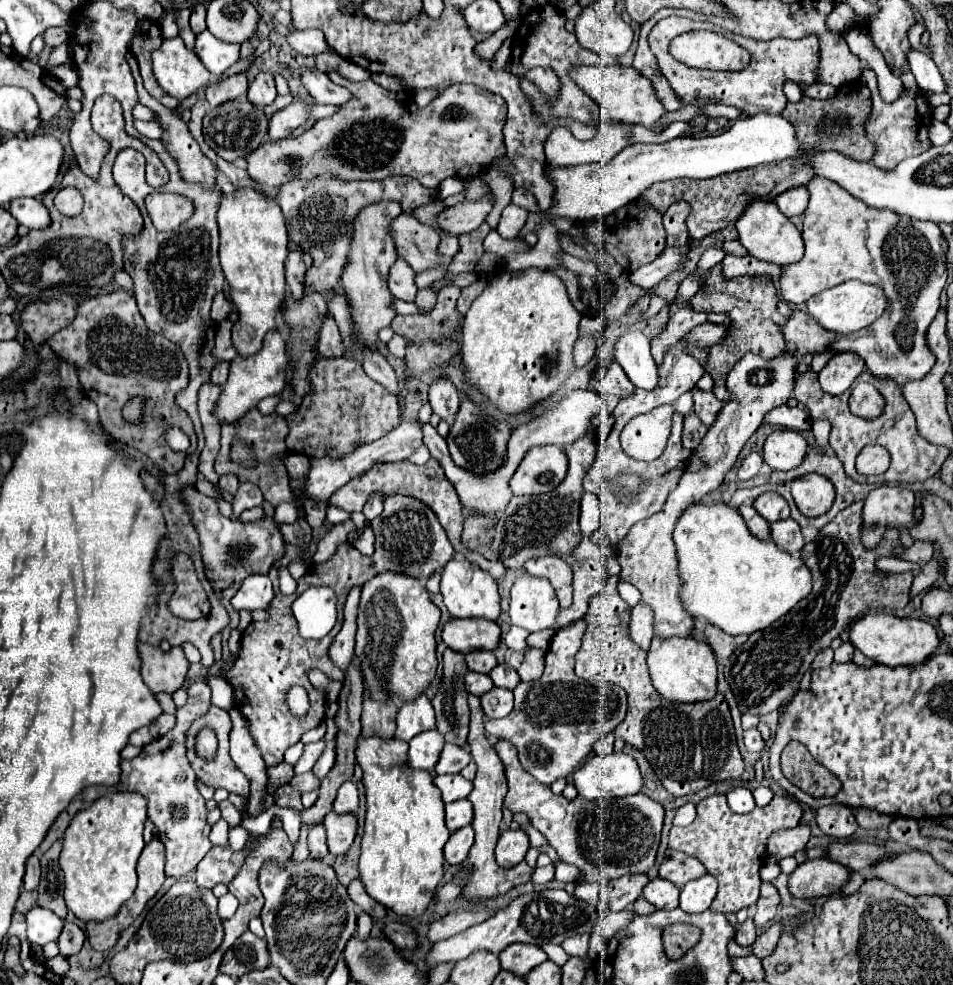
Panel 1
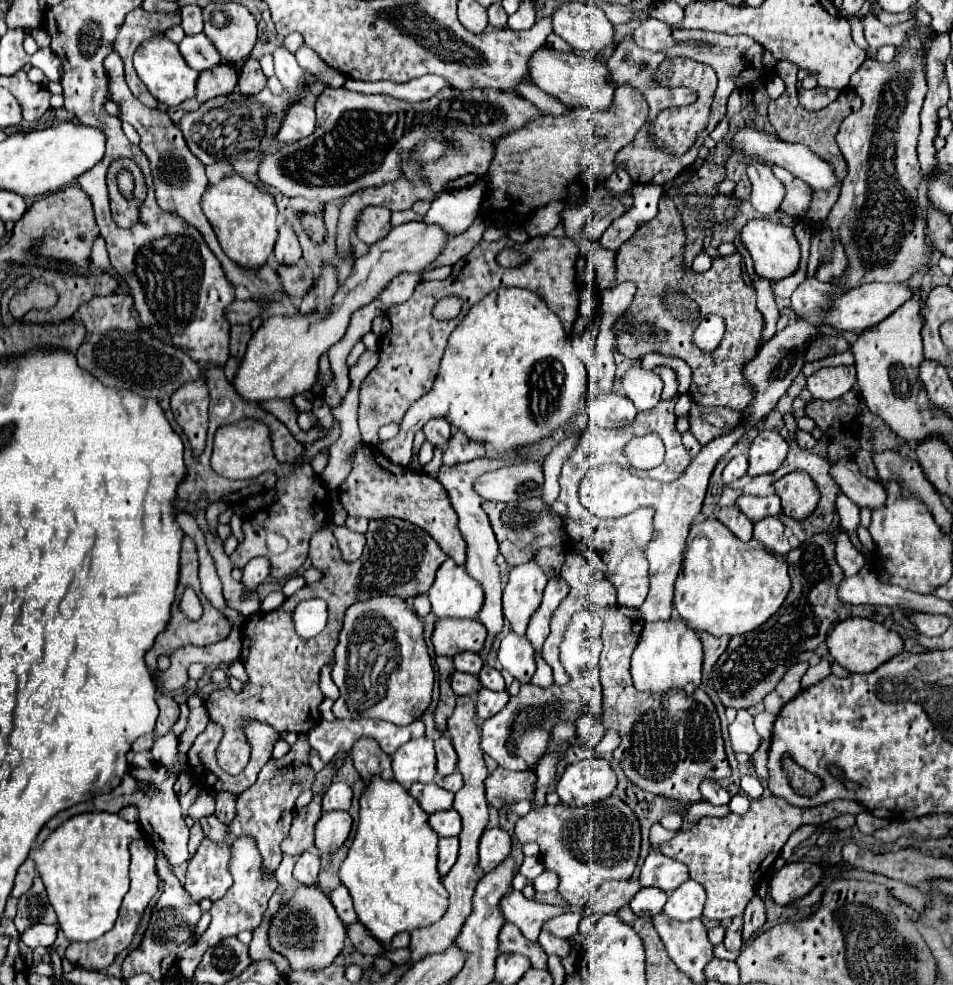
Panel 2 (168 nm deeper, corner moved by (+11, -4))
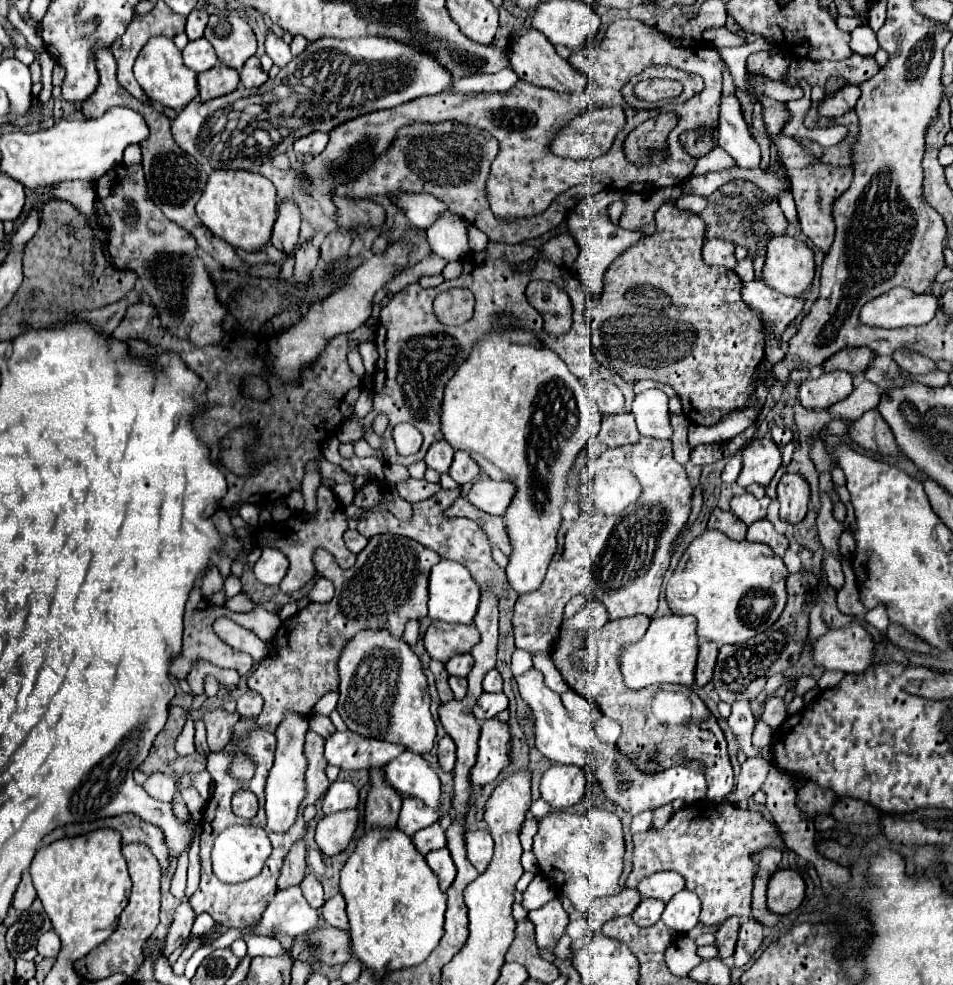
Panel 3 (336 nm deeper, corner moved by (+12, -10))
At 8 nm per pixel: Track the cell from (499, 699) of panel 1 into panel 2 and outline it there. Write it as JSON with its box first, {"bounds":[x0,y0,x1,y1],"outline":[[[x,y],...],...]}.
{"bounds":[476,688,510,720],"outline":[[[482,688],[478,692],[478,700],[476,700],[476,712],[478,712],[478,718],[480,720],[486,720],[494,714],[498,714],[510,700],[510,694],[506,690],[502,692],[494,692],[494,690],[488,690],[488,688]]]}

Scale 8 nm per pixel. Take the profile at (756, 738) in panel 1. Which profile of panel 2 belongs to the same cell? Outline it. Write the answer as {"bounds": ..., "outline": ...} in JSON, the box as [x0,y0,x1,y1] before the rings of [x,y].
{"bounds":[728,710,762,756],"outline":[[[740,710],[736,720],[728,726],[730,730],[730,742],[732,742],[732,750],[738,754],[738,752],[746,752],[748,756],[752,756],[762,738],[756,734],[754,730],[754,718],[750,716],[748,710]]]}

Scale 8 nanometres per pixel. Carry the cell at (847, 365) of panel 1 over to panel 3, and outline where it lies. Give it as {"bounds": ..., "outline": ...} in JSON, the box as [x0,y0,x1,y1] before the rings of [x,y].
{"bounds":[799,372,853,410],"outline":[[[829,372],[821,374],[817,380],[809,378],[799,386],[799,400],[805,408],[827,410],[831,404],[845,400],[853,392],[851,374]]]}

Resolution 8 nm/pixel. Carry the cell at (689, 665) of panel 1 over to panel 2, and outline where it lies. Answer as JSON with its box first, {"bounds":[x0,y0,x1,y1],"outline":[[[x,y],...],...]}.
{"bounds":[630,618,702,696],"outline":[[[670,618],[662,622],[646,622],[638,640],[638,646],[630,660],[630,674],[636,690],[642,692],[668,692],[682,688],[688,696],[700,686],[702,676],[702,642],[698,632],[682,618]]]}

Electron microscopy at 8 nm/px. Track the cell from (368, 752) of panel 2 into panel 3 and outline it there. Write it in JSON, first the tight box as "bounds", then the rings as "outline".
{"bounds":[365,768,401,826],"outline":[[[371,768],[371,788],[365,800],[365,826],[395,826],[401,810],[401,794],[387,782],[383,768]]]}

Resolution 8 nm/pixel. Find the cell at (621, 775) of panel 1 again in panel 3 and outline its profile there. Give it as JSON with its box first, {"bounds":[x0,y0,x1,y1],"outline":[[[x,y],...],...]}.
{"bounds":[541,764,587,810],"outline":[[[555,764],[541,778],[541,798],[545,802],[549,802],[553,810],[565,810],[565,808],[575,806],[577,802],[583,800],[585,792],[587,792],[587,778],[585,778],[585,772],[579,766]]]}

